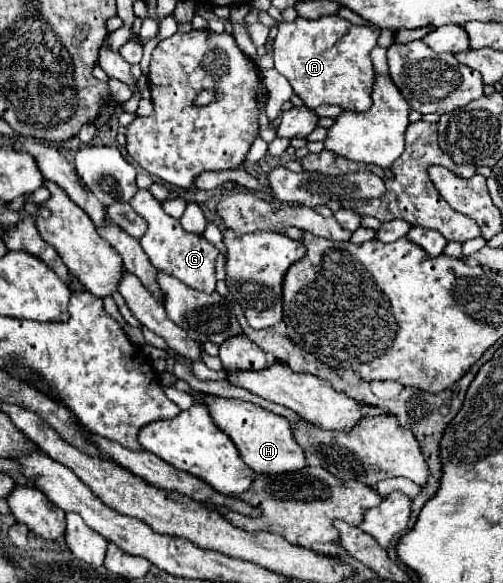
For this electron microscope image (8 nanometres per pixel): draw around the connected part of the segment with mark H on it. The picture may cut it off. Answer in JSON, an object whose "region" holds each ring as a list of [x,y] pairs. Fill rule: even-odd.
{"region":[[[207,395],[203,401],[213,421],[221,431],[225,431],[235,447],[239,449],[239,455],[245,465],[249,465],[259,475],[277,475],[277,473],[293,473],[301,467],[307,467],[307,459],[303,455],[301,445],[293,439],[291,425],[285,417],[279,417],[259,405],[239,401],[239,399],[223,399],[215,395]]]}

